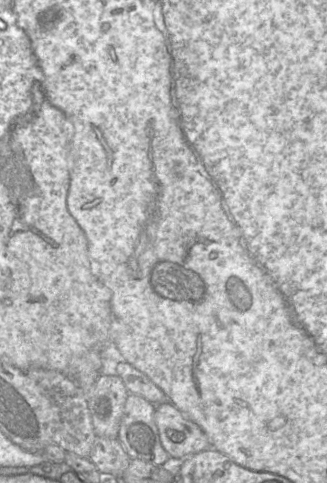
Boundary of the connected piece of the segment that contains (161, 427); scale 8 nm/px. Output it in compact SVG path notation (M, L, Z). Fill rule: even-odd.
M170 401L155 405L154 419L165 451L178 460L210 448L205 432Z

